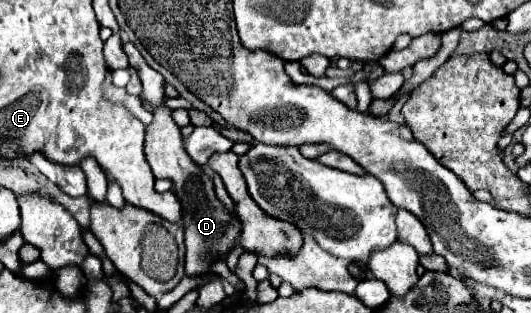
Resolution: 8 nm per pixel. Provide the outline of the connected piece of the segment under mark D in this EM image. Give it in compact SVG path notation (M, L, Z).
M132 42L124 44L124 52L130 60L130 66L138 72L140 80L142 80L142 98L154 108L154 120L152 124L146 128L146 142L144 142L144 152L146 152L146 160L152 166L152 172L156 178L170 178L174 182L174 192L178 194L182 208L184 208L184 230L186 230L186 274L196 276L196 274L208 274L210 264L214 262L214 258L226 258L226 252L238 244L240 238L240 222L236 218L236 214L226 212L224 206L220 204L220 200L214 194L214 184L212 178L208 174L204 174L194 160L188 156L188 152L184 152L184 142L182 142L182 134L180 134L180 126L174 122L172 118L172 110L168 106L164 106L166 94L164 94L164 78L162 74L158 74L156 70L152 70L142 54L136 50L136 46Z

